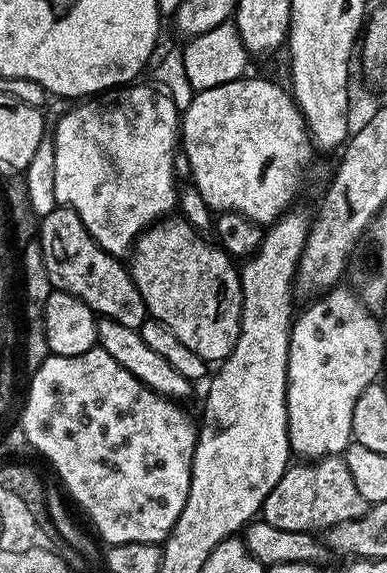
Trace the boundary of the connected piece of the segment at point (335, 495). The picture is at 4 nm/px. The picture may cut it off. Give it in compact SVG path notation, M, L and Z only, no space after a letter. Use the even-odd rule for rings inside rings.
M323 456L309 462L294 462L272 486L268 498L264 498L261 519L276 530L321 533L340 522L360 518L367 510L366 500L356 490L356 481L348 471L348 462L341 456Z

